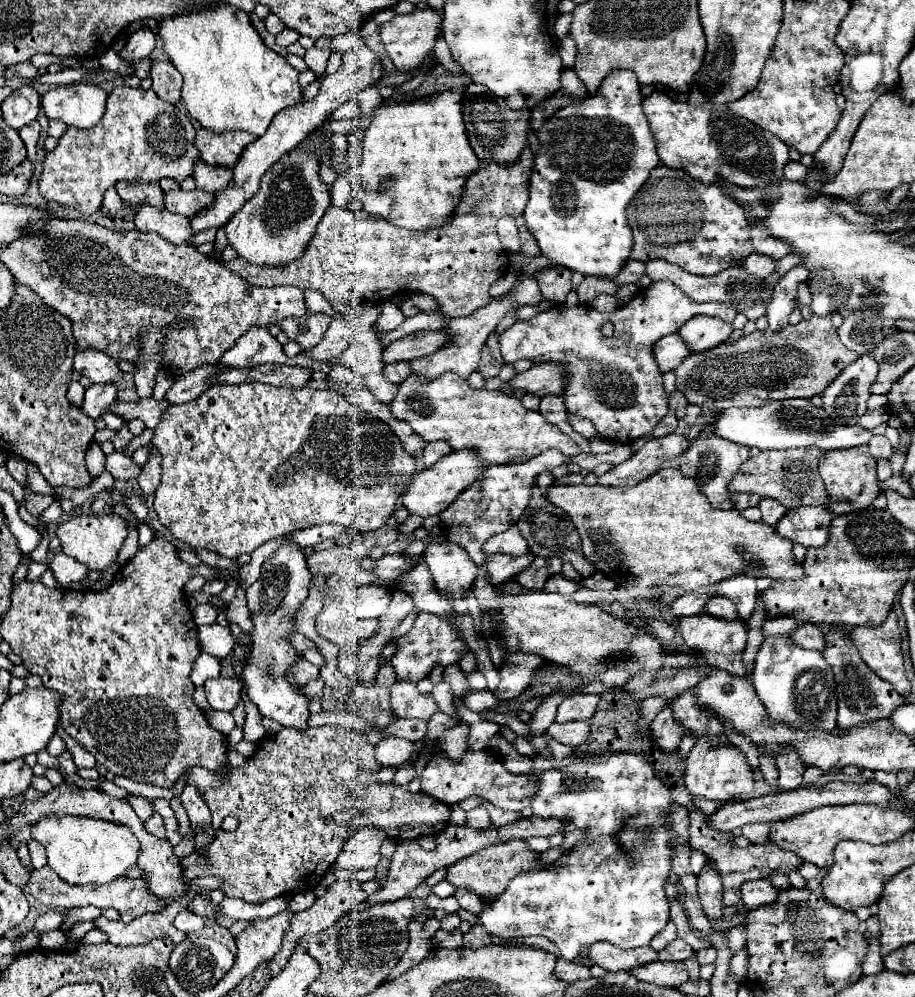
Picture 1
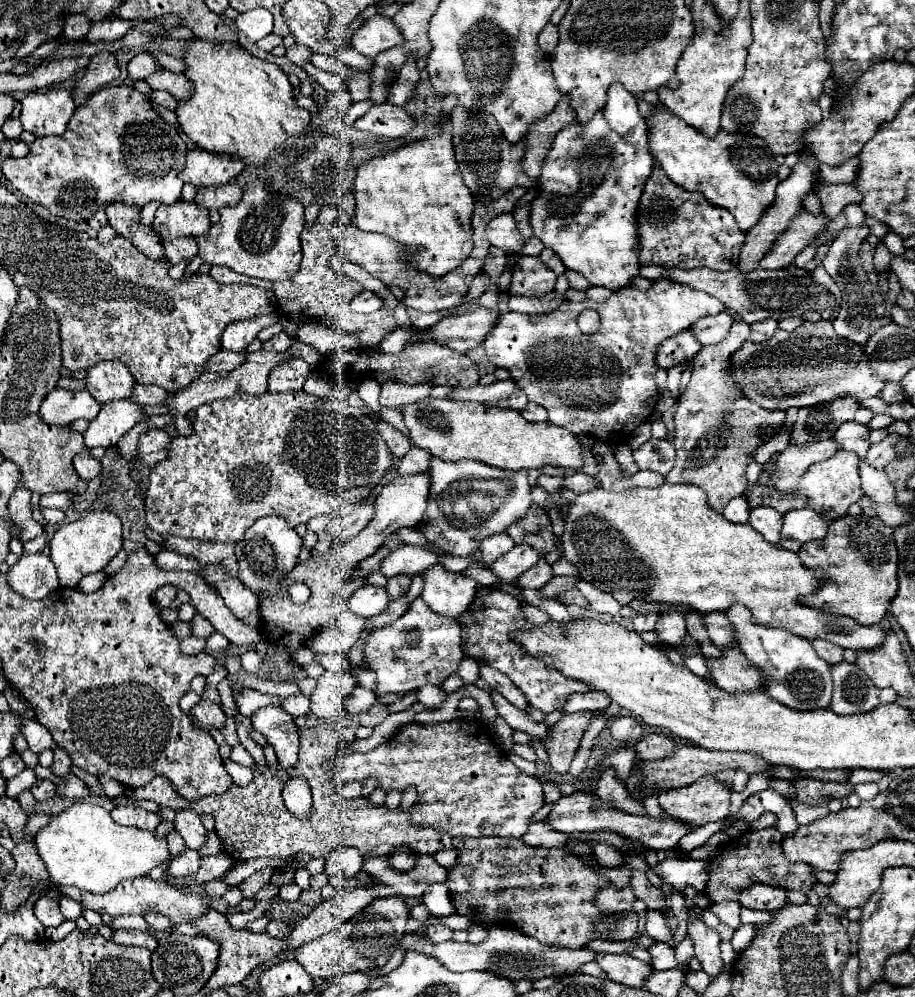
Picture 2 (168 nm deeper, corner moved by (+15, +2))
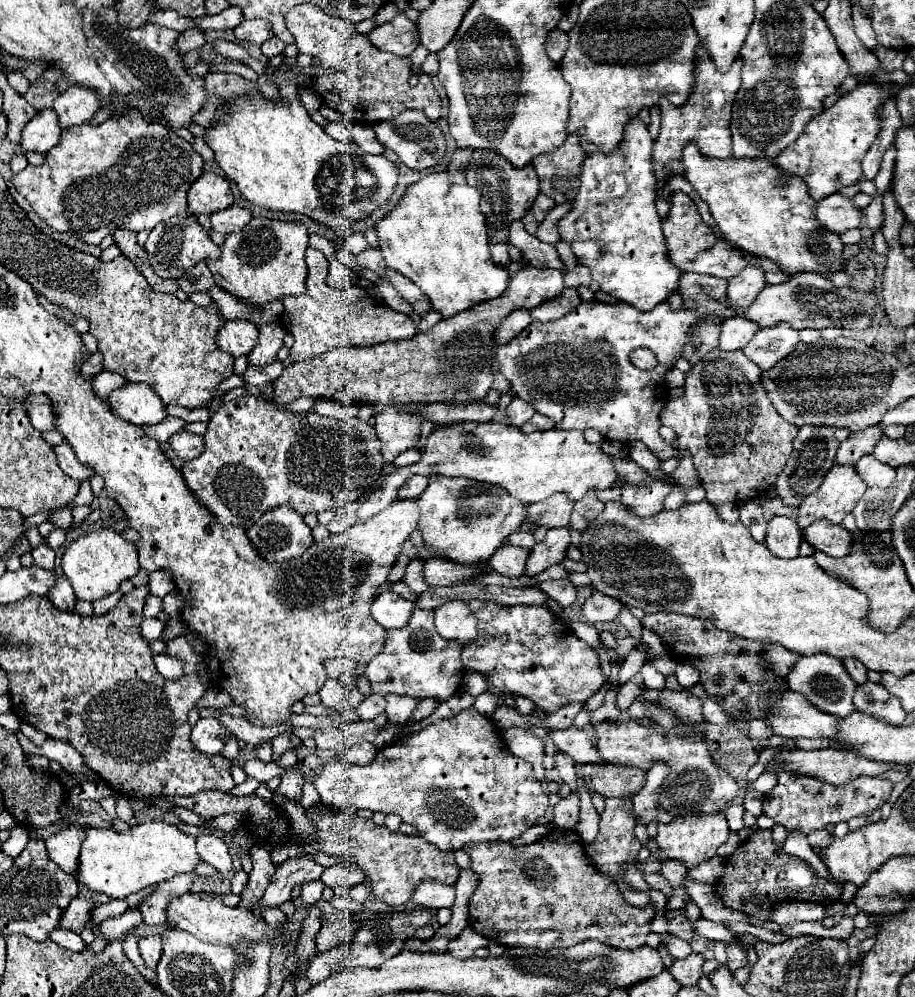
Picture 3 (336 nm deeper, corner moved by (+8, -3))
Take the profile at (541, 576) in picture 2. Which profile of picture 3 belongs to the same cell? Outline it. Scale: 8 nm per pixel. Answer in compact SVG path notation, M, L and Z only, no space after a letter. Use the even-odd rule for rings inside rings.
M549 580L549 582L541 582L539 588L549 594L555 602L559 602L561 606L569 606L575 602L577 592L575 586L569 580Z

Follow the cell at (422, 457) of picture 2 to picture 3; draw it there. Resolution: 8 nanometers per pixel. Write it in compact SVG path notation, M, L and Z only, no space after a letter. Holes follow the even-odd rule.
M413 474L409 476L409 480L399 488L399 498L419 498L423 494L423 490L427 488L429 478L427 476L419 476Z

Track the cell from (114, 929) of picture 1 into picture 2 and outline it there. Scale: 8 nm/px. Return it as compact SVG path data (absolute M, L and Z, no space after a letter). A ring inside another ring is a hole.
M118 929L114 931L114 943L120 943L120 945L136 945L136 947L146 947L148 951L154 951L158 947L158 941L142 931L136 931L136 929Z

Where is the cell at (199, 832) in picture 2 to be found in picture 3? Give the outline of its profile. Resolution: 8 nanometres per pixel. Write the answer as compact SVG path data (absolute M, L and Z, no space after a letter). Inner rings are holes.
M199 834L197 852L207 864L215 866L219 872L231 870L231 856L229 856L227 844L221 838L217 838L213 834Z

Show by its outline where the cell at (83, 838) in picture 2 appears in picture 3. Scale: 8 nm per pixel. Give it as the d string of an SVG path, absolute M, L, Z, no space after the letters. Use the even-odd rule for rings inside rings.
M145 822L137 824L127 832L115 832L113 828L85 826L85 840L81 844L79 866L75 878L97 894L109 898L127 898L129 894L141 892L149 886L169 880L181 872L193 872L199 862L195 850L195 838L179 832L173 824Z

